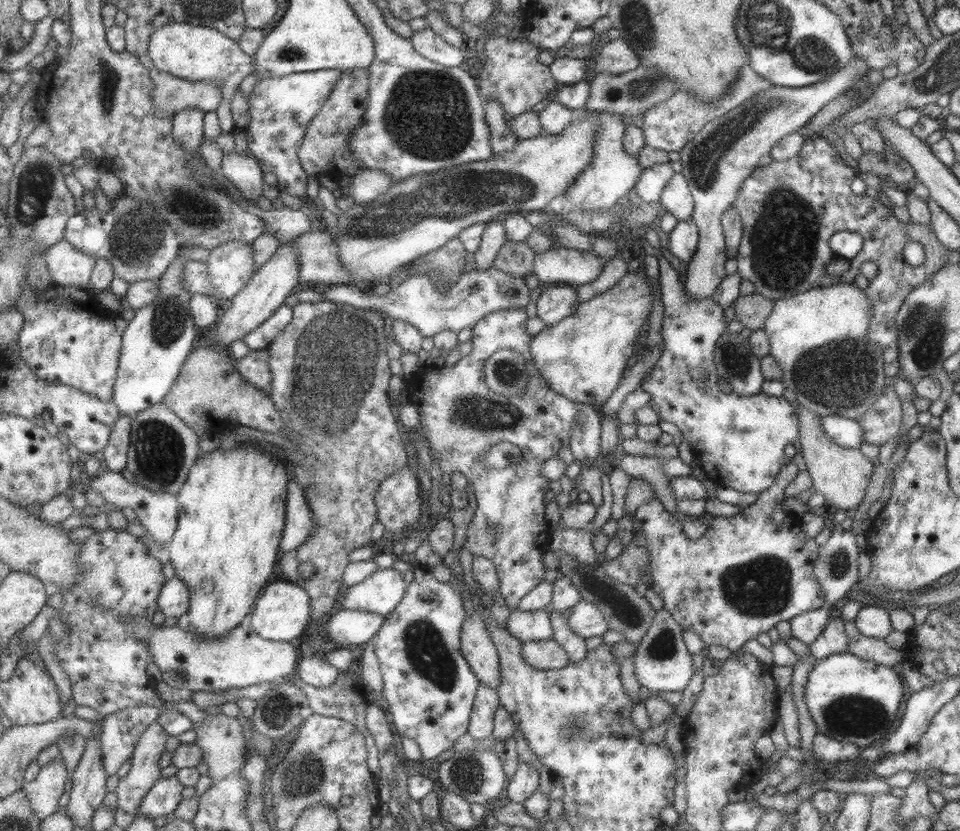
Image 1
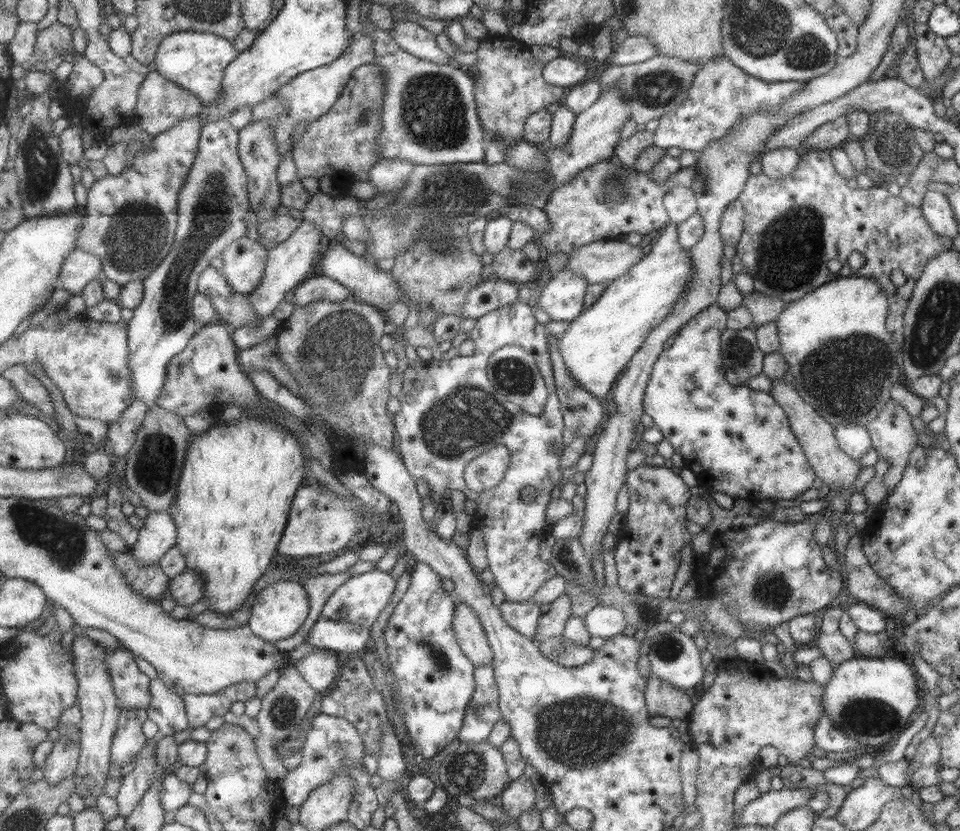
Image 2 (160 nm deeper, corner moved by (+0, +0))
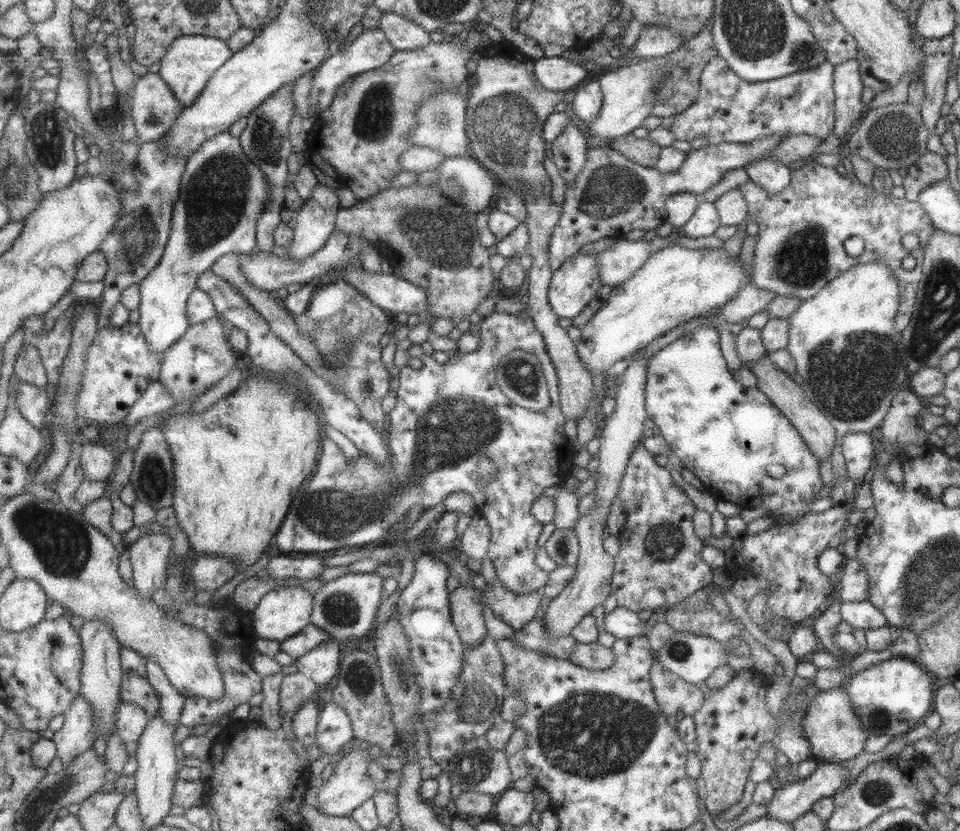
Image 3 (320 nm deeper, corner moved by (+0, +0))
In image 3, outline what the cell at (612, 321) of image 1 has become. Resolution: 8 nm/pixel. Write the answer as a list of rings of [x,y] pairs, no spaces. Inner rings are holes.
[[[670,244],[651,254],[639,271],[636,271],[629,279],[612,287],[603,306],[583,328],[580,328],[580,337],[574,342],[576,354],[596,383],[604,383],[604,370],[610,364],[631,358],[634,352],[641,350],[664,332],[675,328],[677,324],[698,317],[707,310],[721,308],[722,304],[736,296],[739,289],[749,283],[749,280],[750,276],[747,276],[747,272],[743,270],[739,259],[731,260],[723,247],[691,249]]]

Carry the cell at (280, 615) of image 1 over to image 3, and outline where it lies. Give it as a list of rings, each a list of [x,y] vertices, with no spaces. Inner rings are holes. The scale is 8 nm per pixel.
[[[279,585],[275,590],[263,597],[257,609],[252,612],[253,628],[256,639],[279,640],[281,643],[298,636],[307,626],[311,625],[314,612],[314,594],[302,586]]]

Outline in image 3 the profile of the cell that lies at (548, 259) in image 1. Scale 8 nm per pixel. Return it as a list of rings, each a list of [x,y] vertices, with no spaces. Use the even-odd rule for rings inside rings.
[[[674,232],[665,237],[659,237],[655,235],[651,240],[637,240],[630,241],[628,239],[621,238],[617,243],[611,245],[607,249],[601,251],[599,254],[595,254],[597,258],[597,272],[599,272],[599,282],[603,285],[617,286],[618,284],[623,283],[623,281],[629,279],[636,271],[639,271],[639,268],[643,266],[645,260],[651,257],[651,254],[674,244],[675,246],[680,246],[681,248],[721,248],[723,246],[723,240],[715,237],[714,235],[699,237],[698,239],[687,238],[685,235],[678,232]]]

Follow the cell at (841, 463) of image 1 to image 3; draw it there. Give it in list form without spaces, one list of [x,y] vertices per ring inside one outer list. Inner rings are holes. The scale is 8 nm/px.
[[[767,352],[756,361],[751,361],[748,364],[748,369],[755,375],[756,387],[779,410],[779,413],[795,427],[795,430],[801,435],[818,462],[820,463],[825,459],[829,461],[836,443],[835,430],[830,418],[823,416],[817,406],[809,402],[810,400],[806,397],[802,386],[797,385],[785,371],[779,370],[771,362]]]

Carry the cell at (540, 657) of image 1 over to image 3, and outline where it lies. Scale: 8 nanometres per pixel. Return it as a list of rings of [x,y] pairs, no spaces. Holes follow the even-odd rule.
[[[595,641],[593,643],[575,642],[569,661],[586,670],[603,671],[613,666],[615,654],[611,654],[611,647],[605,648],[601,644],[596,644]]]

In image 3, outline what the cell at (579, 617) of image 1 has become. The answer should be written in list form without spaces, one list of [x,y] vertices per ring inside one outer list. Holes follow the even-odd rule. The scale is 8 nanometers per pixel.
[[[616,606],[607,615],[603,614],[603,632],[613,634],[616,639],[645,637],[649,629],[645,626],[645,621],[639,620],[638,615],[639,613]]]

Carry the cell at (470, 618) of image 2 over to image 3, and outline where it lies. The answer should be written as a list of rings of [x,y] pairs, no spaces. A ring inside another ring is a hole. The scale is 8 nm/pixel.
[[[459,584],[450,592],[453,621],[464,646],[475,648],[489,634],[479,604],[480,589]]]

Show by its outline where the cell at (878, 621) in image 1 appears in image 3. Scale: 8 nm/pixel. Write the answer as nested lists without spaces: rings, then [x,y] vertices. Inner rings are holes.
[[[868,601],[841,603],[840,616],[849,626],[865,631],[887,626],[883,614]]]

